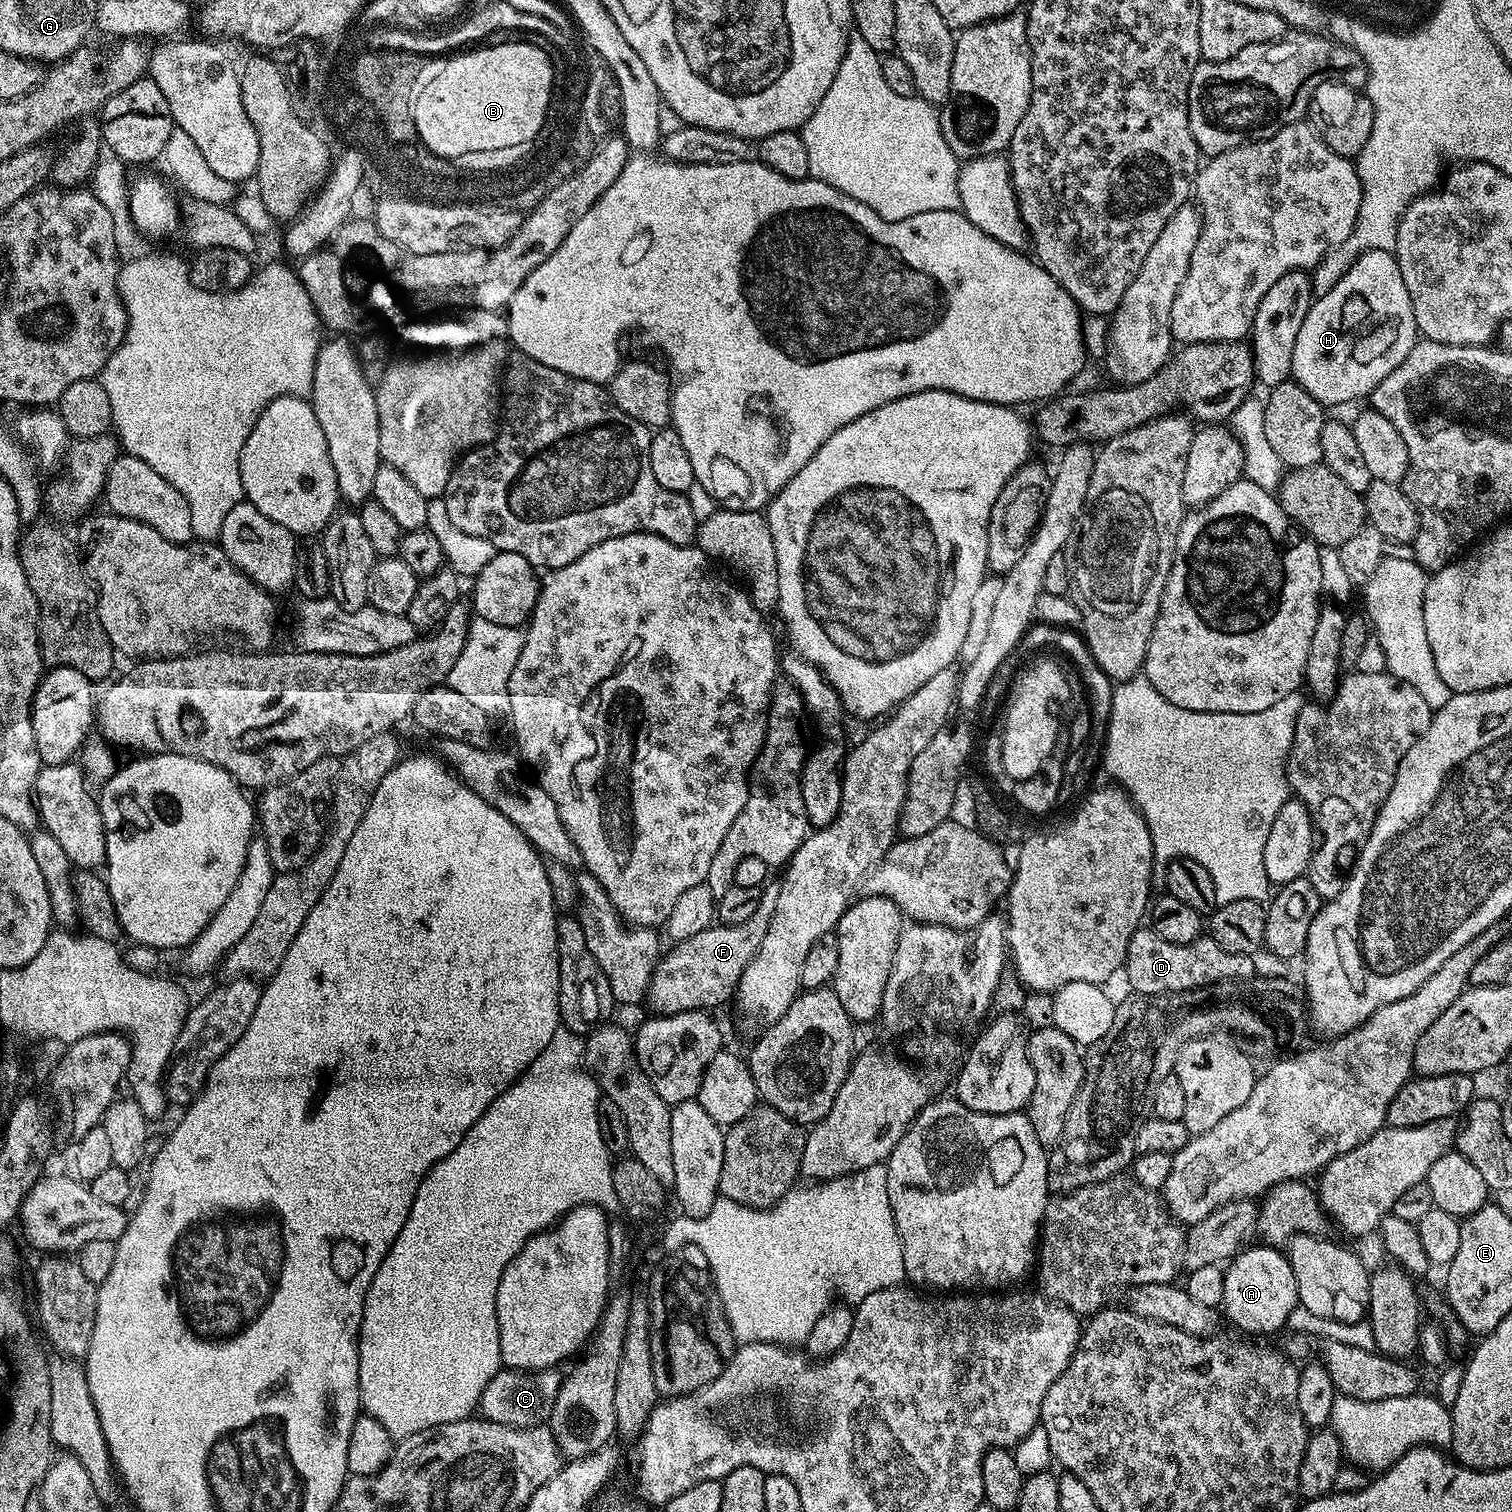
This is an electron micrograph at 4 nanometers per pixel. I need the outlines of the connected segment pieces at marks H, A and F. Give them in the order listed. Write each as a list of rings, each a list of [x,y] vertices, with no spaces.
[[[1368,250],[1352,263],[1350,270],[1330,286],[1330,290],[1313,299],[1310,310],[1306,314],[1306,322],[1302,322],[1302,330],[1298,330],[1298,342],[1294,342],[1294,358],[1292,359],[1291,379],[1301,384],[1319,404],[1348,404],[1351,400],[1371,397],[1378,382],[1390,374],[1410,354],[1416,345],[1418,333],[1416,319],[1410,302],[1410,294],[1406,290],[1406,282],[1402,282],[1402,270],[1398,270],[1398,262],[1392,252]]]
[[[1276,1246],[1259,1247],[1245,1247],[1227,1265],[1222,1312],[1227,1323],[1229,1320],[1234,1327],[1241,1328],[1244,1332],[1253,1332],[1256,1336],[1268,1336],[1287,1325],[1290,1314],[1298,1307],[1300,1299],[1298,1286],[1294,1282],[1294,1270],[1287,1255]]]
[[[765,883],[754,918],[746,918],[746,922],[737,924],[713,926],[702,930],[702,934],[694,934],[694,938],[675,941],[672,949],[661,955],[648,983],[646,1004],[653,1008],[651,1011],[658,1016],[673,1016],[679,1012],[713,1010],[727,1000],[729,1003],[736,995],[736,987],[746,966],[750,966],[754,954],[758,954],[758,946],[762,946],[762,938],[766,938],[766,926],[770,926],[779,889],[779,883]]]

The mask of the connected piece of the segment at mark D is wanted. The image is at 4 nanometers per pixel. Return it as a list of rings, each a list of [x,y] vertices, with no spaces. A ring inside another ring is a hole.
[[[1141,926],[1130,938],[1123,971],[1128,972],[1128,984],[1133,993],[1142,996],[1162,996],[1169,992],[1192,992],[1207,984],[1221,984],[1224,980],[1250,980],[1257,975],[1253,957],[1230,954],[1222,950],[1211,935],[1201,934],[1194,942],[1175,944],[1158,938],[1150,926]]]

